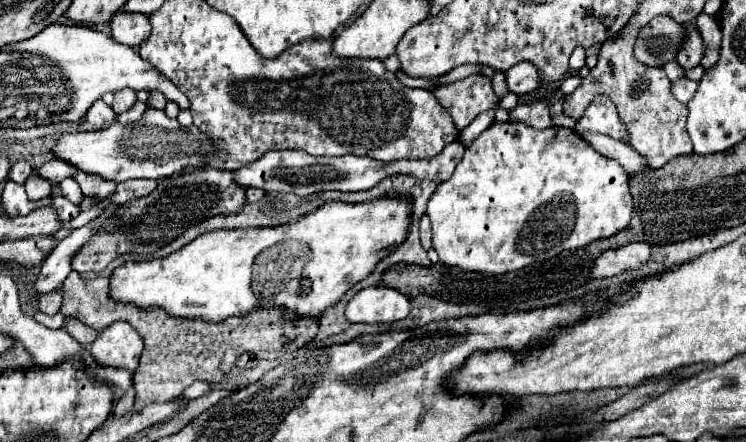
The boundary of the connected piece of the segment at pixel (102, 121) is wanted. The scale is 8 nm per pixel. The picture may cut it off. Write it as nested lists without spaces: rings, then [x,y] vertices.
[[[99,99],[99,101],[95,101],[95,103],[91,105],[91,109],[87,111],[85,119],[87,119],[95,129],[105,129],[105,127],[109,127],[109,125],[115,121],[115,113],[113,113],[113,109],[111,109],[109,105],[105,105],[105,103]]]

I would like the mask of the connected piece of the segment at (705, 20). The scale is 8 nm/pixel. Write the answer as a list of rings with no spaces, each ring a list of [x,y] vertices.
[[[701,13],[697,17],[697,25],[699,25],[699,33],[705,41],[705,55],[701,59],[701,67],[707,71],[711,69],[711,65],[715,61],[719,61],[719,51],[721,51],[721,29],[719,23],[715,23],[709,15]]]

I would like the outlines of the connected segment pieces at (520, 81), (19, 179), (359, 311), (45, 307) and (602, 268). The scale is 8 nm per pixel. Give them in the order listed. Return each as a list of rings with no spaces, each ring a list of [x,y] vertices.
[[[521,61],[519,65],[513,65],[505,75],[507,75],[509,91],[517,93],[517,95],[531,93],[541,85],[539,69],[535,69],[535,65],[531,65],[531,61]]]
[[[17,161],[11,171],[9,171],[9,179],[15,183],[25,183],[25,179],[31,175],[31,165],[27,161]]]
[[[389,287],[361,289],[345,307],[351,323],[393,323],[409,315],[409,297]]]
[[[55,291],[55,293],[39,295],[39,297],[35,297],[35,305],[39,307],[39,311],[43,311],[47,315],[55,315],[55,313],[59,313],[59,307],[61,307],[61,293]]]
[[[627,243],[617,249],[609,249],[601,253],[595,263],[591,275],[595,279],[613,277],[629,269],[639,269],[643,263],[647,263],[651,257],[651,247],[647,243]]]

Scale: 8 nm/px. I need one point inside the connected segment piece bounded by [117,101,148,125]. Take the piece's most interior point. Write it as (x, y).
(136, 112)

